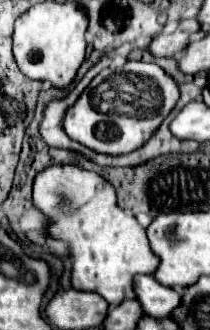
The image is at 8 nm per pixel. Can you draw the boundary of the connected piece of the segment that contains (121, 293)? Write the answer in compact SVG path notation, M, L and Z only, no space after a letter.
M50 166L40 172L34 180L32 198L54 198L54 216L50 224L50 236L68 242L72 254L72 286L76 290L96 292L110 306L122 304L122 300L134 300L136 292L132 280L136 274L152 274L158 268L158 256L150 252L146 240L146 228L136 222L136 218L116 206L114 188L98 174L82 170L78 166Z

